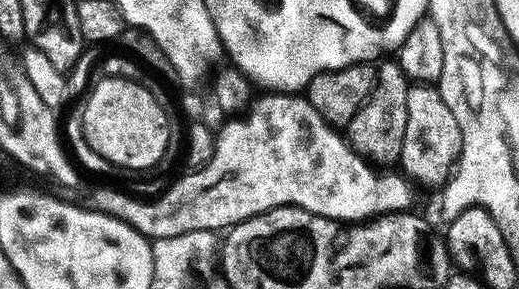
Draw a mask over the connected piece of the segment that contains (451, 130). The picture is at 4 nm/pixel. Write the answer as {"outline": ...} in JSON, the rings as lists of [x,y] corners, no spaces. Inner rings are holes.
{"outline":[[[412,85],[408,89],[408,125],[404,125],[404,145],[400,167],[411,180],[420,183],[445,184],[451,178],[462,151],[460,125],[456,125],[456,117],[448,105],[444,105],[444,97],[434,85]]]}

